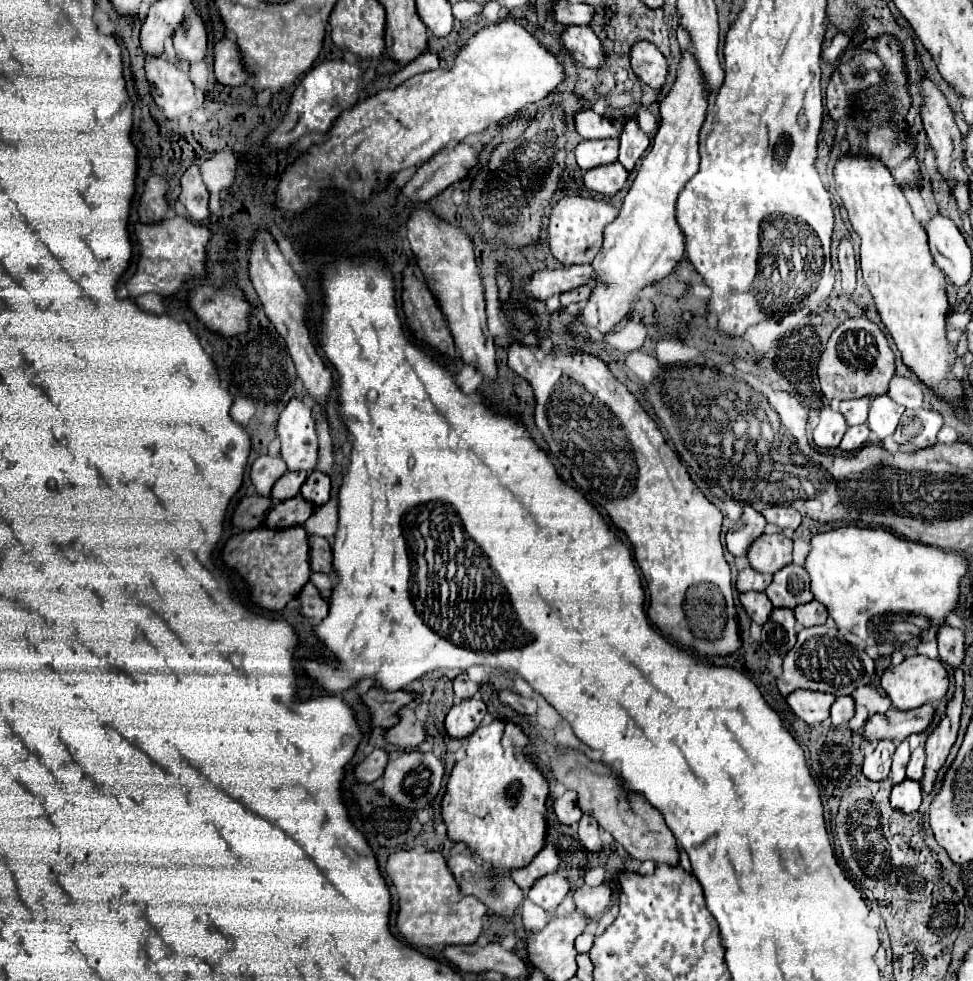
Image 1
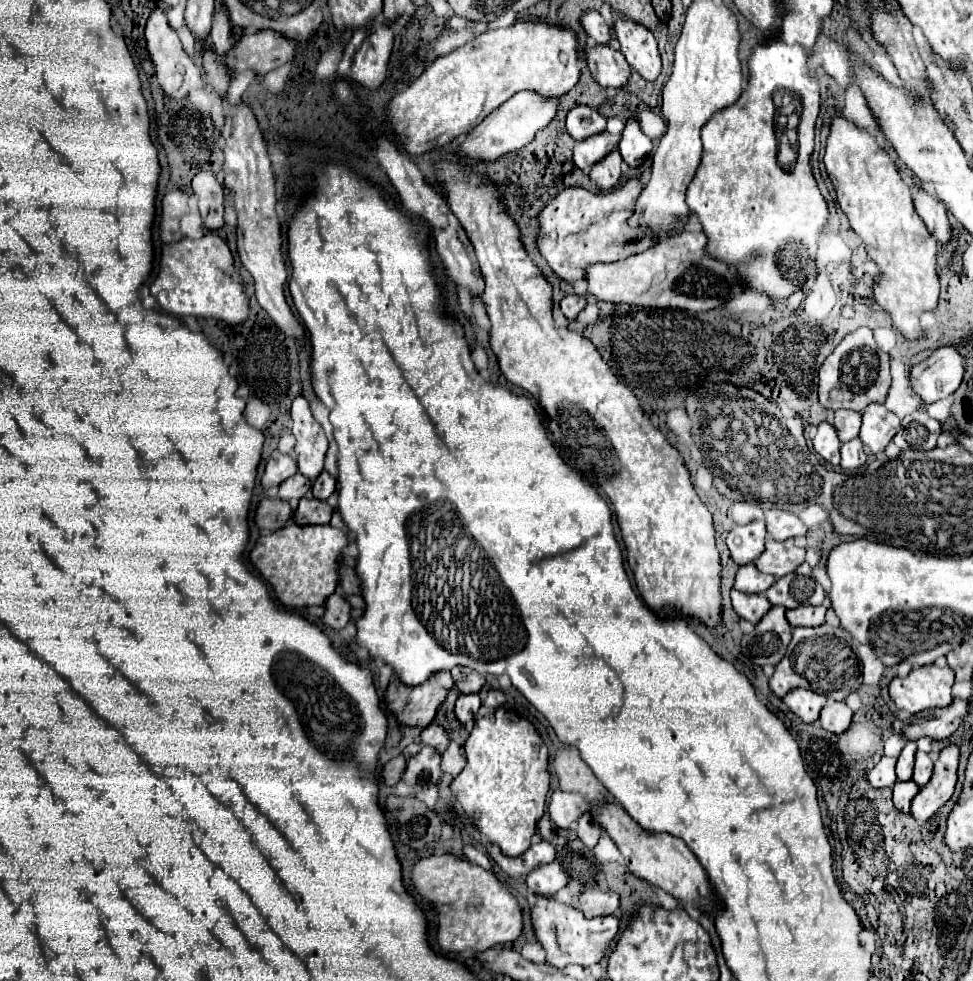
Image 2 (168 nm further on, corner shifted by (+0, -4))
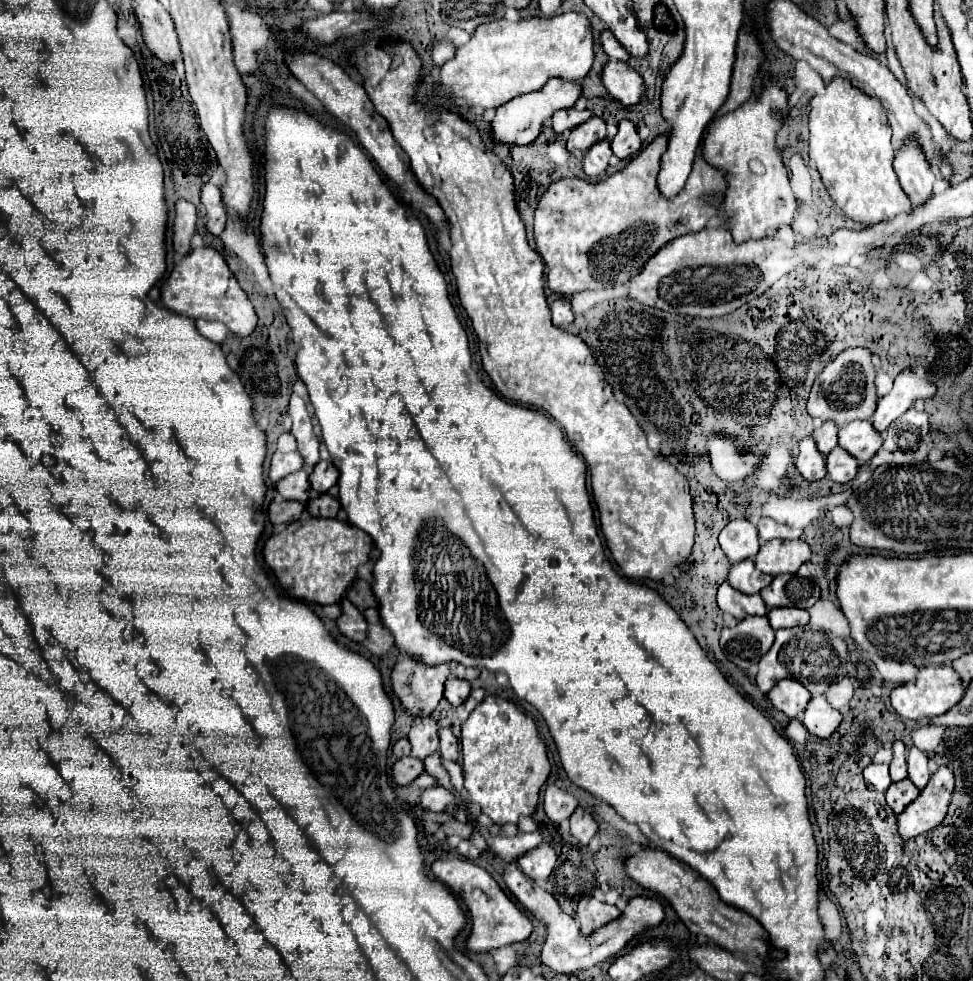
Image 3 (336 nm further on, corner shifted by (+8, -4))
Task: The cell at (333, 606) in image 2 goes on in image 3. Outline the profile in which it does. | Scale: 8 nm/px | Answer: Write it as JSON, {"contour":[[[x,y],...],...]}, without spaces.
{"contour":[[[342,600],[340,602],[342,606],[342,616],[336,620],[340,632],[344,636],[348,636],[350,640],[356,640],[356,642],[364,642],[366,640],[366,634],[368,634],[368,624],[364,620],[364,614],[362,610],[358,610],[354,604],[350,604],[350,600]]]}

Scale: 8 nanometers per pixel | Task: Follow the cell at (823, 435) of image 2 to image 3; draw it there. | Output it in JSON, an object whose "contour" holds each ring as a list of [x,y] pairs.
{"contour":[[[804,438],[800,442],[800,452],[796,456],[796,470],[802,476],[802,480],[806,482],[814,482],[814,480],[822,480],[826,476],[826,458],[814,448],[814,440]]]}

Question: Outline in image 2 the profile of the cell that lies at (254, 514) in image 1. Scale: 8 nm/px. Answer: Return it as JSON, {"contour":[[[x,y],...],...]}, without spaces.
{"contour":[[[264,498],[258,508],[254,522],[260,530],[278,530],[292,518],[292,508],[280,498]]]}

